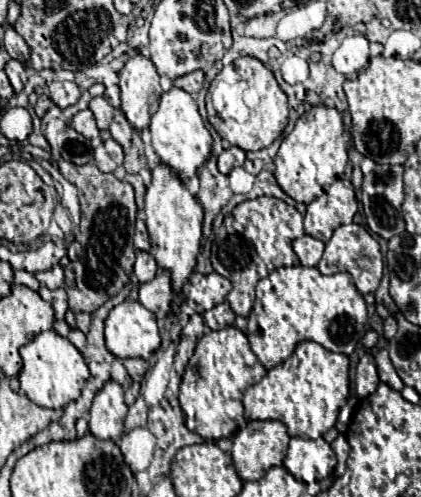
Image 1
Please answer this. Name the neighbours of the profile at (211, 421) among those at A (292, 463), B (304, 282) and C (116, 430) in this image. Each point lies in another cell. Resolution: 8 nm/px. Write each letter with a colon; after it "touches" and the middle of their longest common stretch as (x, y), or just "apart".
A: apart
B: touches (254, 353)
C: apart

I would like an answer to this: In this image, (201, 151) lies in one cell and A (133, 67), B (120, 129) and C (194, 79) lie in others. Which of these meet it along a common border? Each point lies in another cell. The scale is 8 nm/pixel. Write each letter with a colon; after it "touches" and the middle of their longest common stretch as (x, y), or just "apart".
A: touches (155, 111)
B: apart
C: touches (184, 90)

